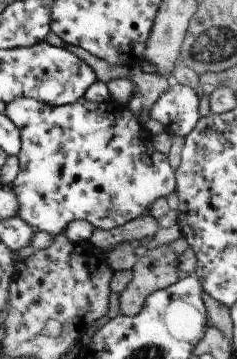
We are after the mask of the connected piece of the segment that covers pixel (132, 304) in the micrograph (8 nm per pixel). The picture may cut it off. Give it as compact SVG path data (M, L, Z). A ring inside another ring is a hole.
M168 245L146 251L132 269L132 280L119 294L122 315L136 316L149 294L179 281L178 257Z

